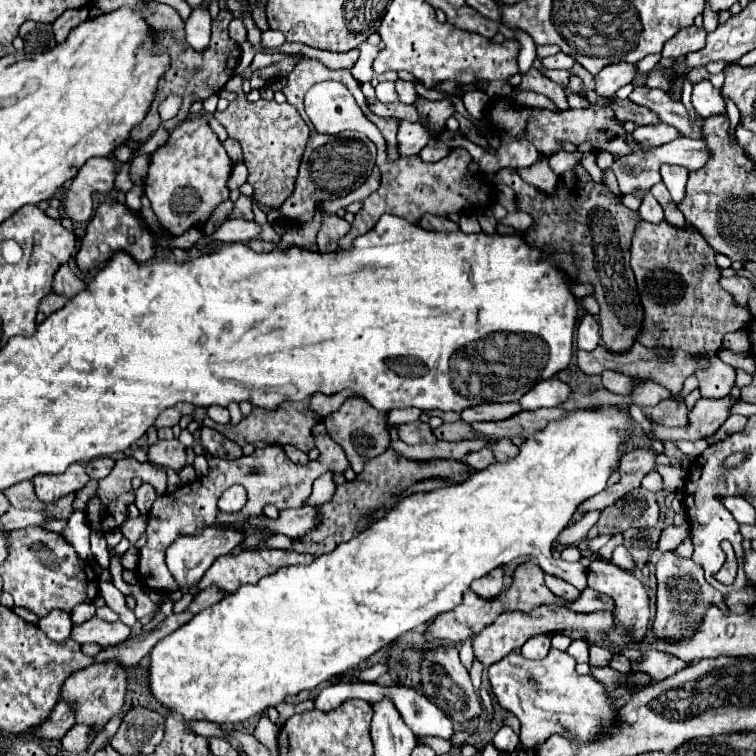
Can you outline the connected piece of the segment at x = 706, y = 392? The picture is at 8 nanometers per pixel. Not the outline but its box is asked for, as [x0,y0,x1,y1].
[630,221,748,399]

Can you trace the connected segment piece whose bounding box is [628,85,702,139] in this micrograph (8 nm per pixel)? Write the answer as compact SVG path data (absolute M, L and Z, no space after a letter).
M636 85L634 91L628 97L632 103L648 107L650 111L654 111L664 123L674 125L682 135L692 137L692 139L700 139L700 127L702 127L702 119L698 117L698 121L694 123L694 127L688 121L688 113L684 109L682 103L672 101L662 89L650 89L646 85Z

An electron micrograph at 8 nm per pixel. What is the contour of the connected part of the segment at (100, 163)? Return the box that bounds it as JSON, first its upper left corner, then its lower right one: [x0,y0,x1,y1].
[62,159,116,223]

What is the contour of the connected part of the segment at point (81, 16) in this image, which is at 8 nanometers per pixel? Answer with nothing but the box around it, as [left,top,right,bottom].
[54,7,90,41]

